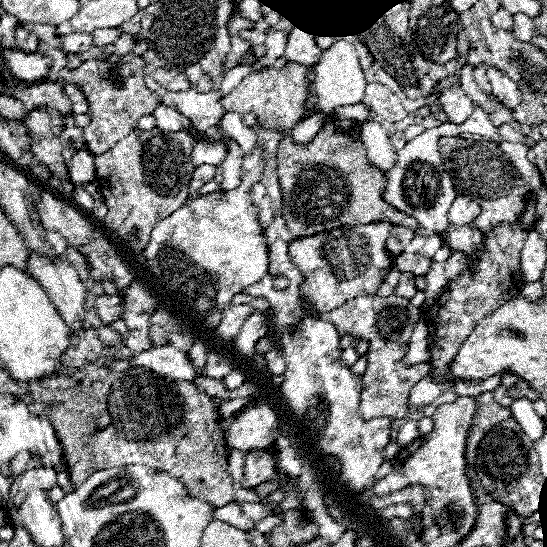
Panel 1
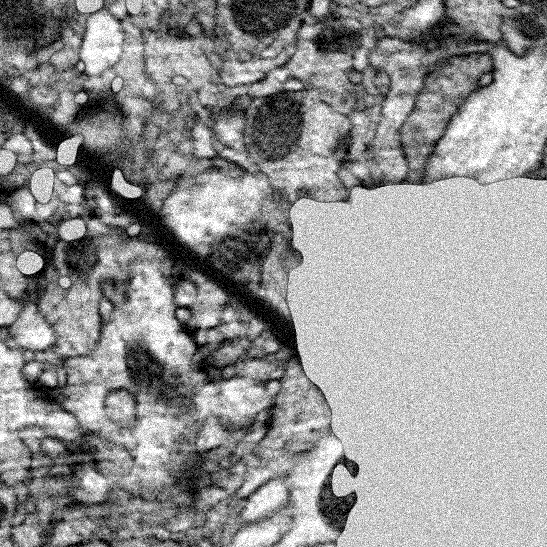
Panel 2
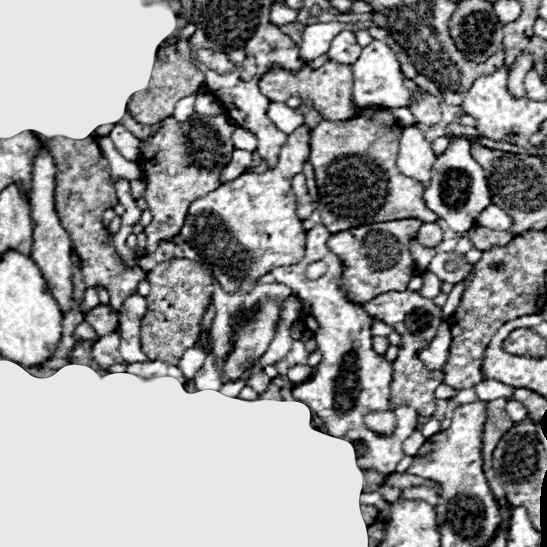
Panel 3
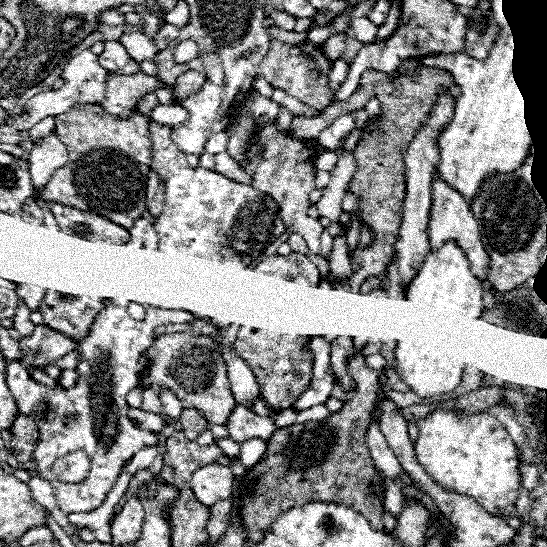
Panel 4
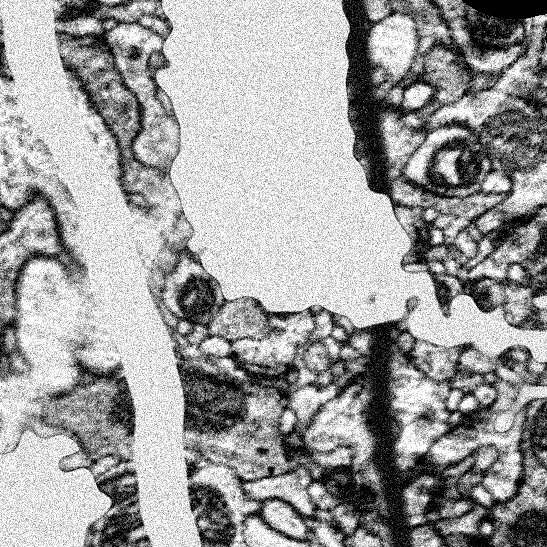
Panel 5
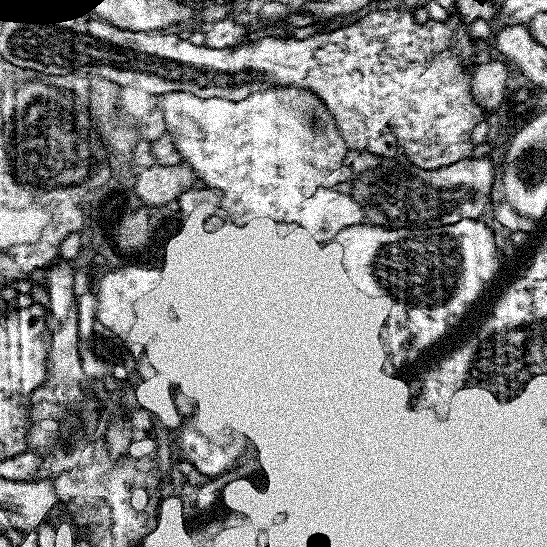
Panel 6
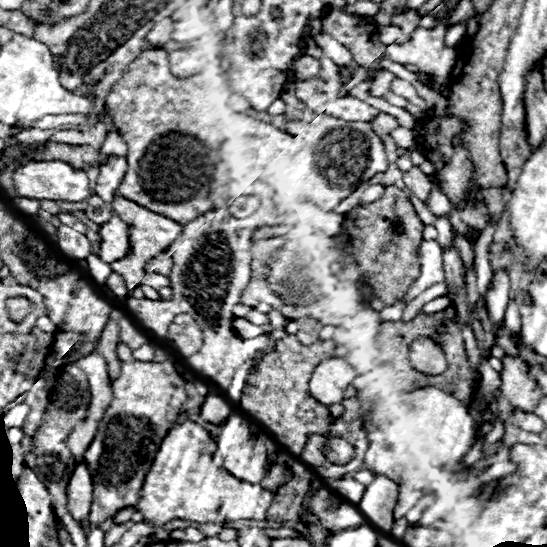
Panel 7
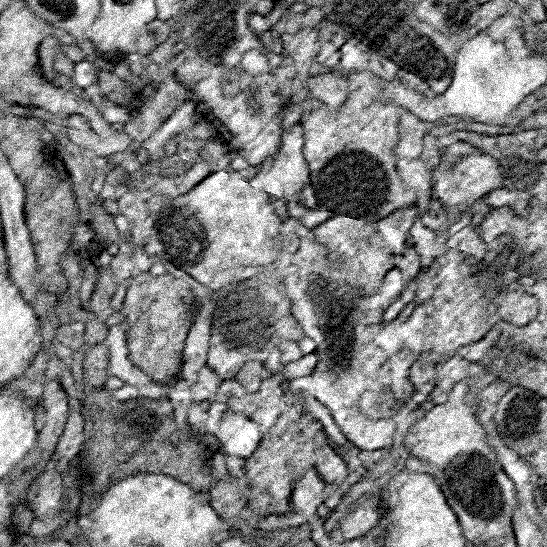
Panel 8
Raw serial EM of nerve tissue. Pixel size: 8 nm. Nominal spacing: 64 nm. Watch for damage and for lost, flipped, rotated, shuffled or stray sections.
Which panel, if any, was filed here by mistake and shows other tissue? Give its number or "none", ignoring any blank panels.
6

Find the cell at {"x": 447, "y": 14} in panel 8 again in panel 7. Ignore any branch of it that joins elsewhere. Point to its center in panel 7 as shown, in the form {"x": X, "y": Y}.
{"x": 46, "y": 1}

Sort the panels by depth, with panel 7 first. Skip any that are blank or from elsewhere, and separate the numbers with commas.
7, 8, 4, 3, 1, 2, 5

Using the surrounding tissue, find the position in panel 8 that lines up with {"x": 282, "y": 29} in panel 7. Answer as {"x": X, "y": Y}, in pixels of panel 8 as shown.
{"x": 225, "y": 91}

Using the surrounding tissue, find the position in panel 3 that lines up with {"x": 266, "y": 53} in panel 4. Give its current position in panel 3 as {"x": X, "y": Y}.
{"x": 195, "y": 57}

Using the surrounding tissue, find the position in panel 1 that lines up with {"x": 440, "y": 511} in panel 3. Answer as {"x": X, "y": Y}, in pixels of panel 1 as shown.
{"x": 418, "y": 519}

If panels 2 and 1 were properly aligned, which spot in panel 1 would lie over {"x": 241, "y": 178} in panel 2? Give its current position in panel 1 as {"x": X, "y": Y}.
{"x": 194, "y": 216}

